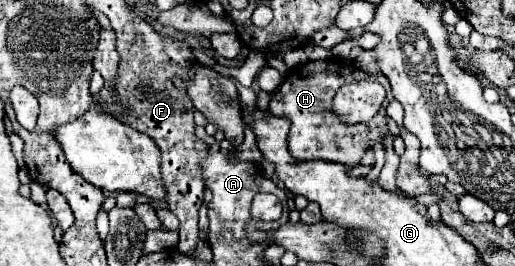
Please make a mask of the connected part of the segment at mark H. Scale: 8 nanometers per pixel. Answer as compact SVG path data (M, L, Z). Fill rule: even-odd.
M329 56L325 60L313 60L299 64L295 68L289 68L285 74L285 82L279 86L277 92L271 94L269 110L275 116L287 116L291 120L289 130L289 152L297 160L329 160L329 162L341 162L347 166L357 166L365 152L369 148L375 148L375 144L381 144L385 148L385 136L389 134L387 128L387 114L385 108L393 100L389 80L383 74L367 74L365 70L357 68L353 62L347 62L339 56ZM351 80L375 80L387 90L387 98L377 112L375 118L369 122L353 124L349 126L345 120L337 118L333 114L333 96L343 84L349 84Z

